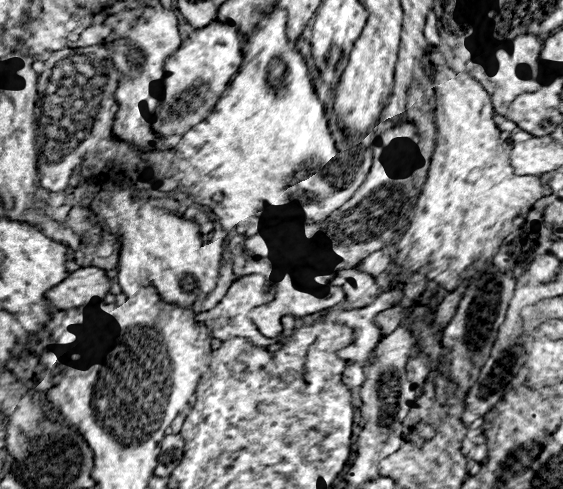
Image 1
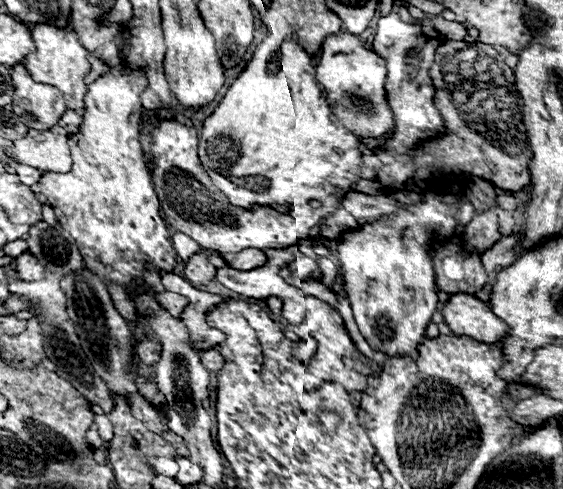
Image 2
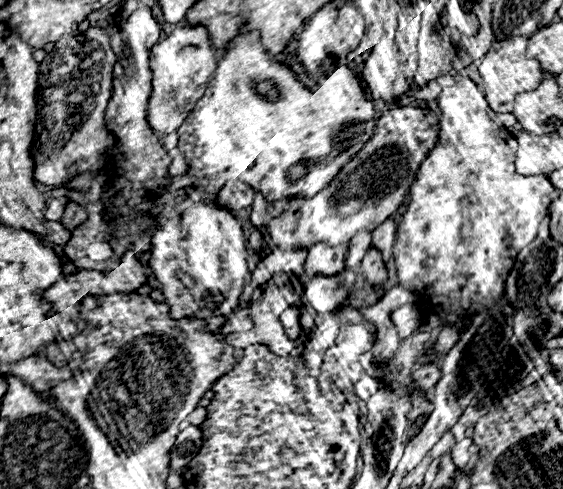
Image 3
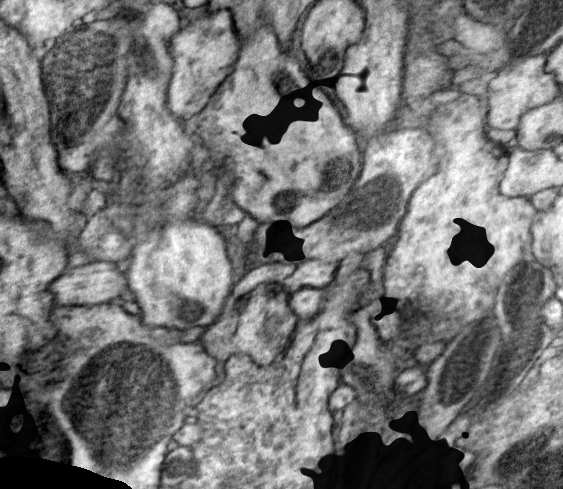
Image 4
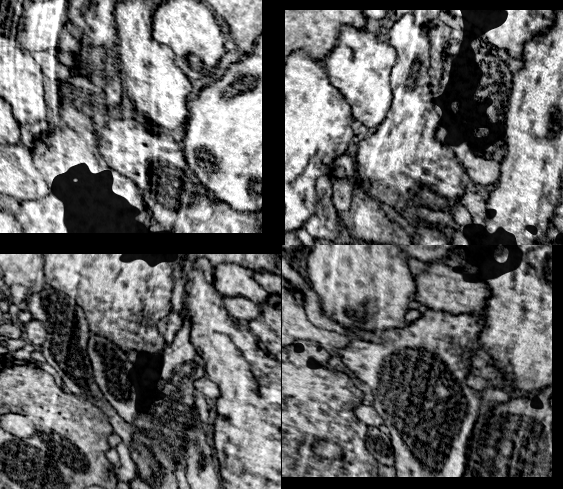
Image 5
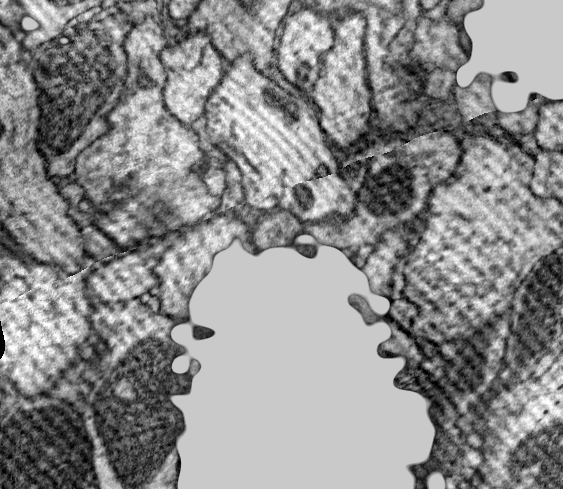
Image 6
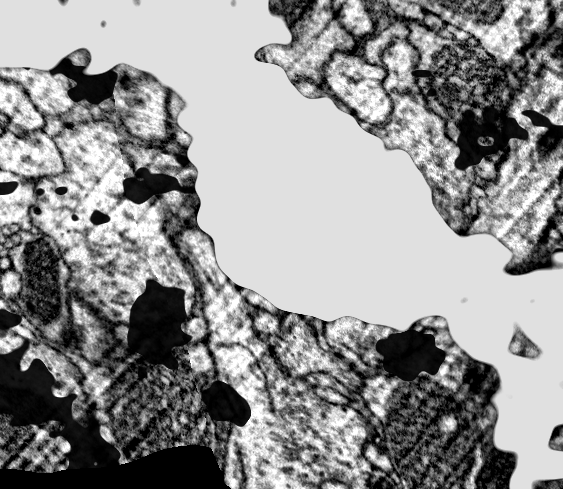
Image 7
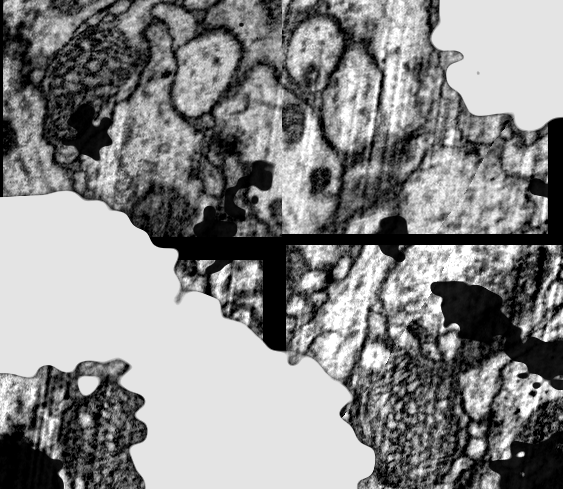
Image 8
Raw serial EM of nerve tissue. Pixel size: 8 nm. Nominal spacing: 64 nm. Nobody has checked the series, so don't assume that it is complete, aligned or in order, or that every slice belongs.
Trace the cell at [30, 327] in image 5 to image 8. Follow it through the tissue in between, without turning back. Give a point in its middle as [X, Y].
[556, 296]

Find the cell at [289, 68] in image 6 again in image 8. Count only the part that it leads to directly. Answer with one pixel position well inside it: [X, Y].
[312, 54]

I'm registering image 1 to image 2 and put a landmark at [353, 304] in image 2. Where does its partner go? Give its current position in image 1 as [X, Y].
[218, 273]

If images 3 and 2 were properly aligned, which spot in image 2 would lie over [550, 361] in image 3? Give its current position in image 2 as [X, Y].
[22, 334]

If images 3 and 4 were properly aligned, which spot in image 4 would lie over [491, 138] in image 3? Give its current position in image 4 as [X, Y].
[482, 157]

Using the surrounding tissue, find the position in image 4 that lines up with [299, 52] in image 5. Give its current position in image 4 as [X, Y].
[265, 33]

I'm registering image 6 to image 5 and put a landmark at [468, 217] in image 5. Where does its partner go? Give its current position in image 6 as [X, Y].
[78, 208]

